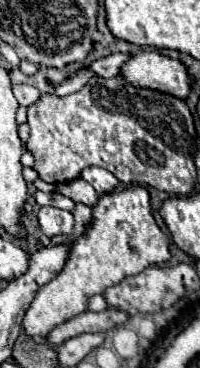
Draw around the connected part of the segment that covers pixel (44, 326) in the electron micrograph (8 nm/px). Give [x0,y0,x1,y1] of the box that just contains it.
[23,187,171,337]

